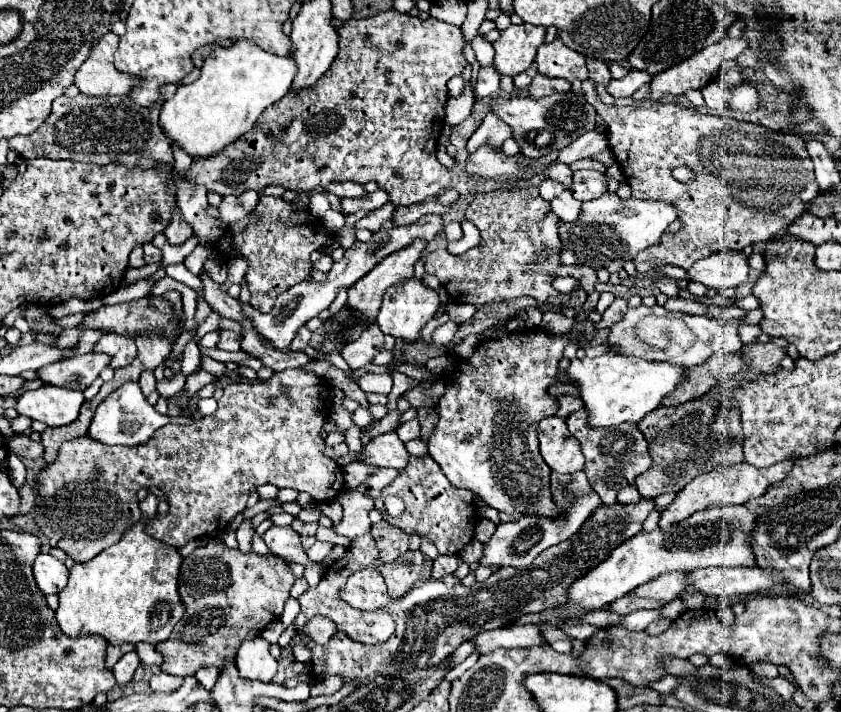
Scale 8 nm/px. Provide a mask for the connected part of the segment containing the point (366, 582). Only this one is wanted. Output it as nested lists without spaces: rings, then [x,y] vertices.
[[[642,498],[636,504],[610,504],[600,506],[592,516],[580,526],[576,536],[544,550],[536,560],[524,568],[500,568],[486,582],[474,586],[462,586],[458,578],[444,576],[440,580],[428,578],[418,582],[402,598],[390,600],[386,594],[386,584],[376,566],[362,568],[354,572],[346,586],[340,590],[340,598],[352,608],[374,610],[376,606],[386,606],[396,622],[396,632],[384,642],[374,646],[354,644],[344,634],[334,634],[328,644],[308,642],[312,650],[312,678],[320,680],[322,676],[340,676],[344,684],[354,678],[364,686],[376,676],[398,676],[398,672],[408,672],[414,668],[430,668],[440,664],[450,656],[462,642],[472,640],[476,634],[514,624],[522,614],[536,614],[546,608],[554,608],[568,598],[568,586],[580,578],[584,572],[592,570],[612,548],[618,548],[624,540],[640,532],[646,516],[654,510],[654,500]]]

